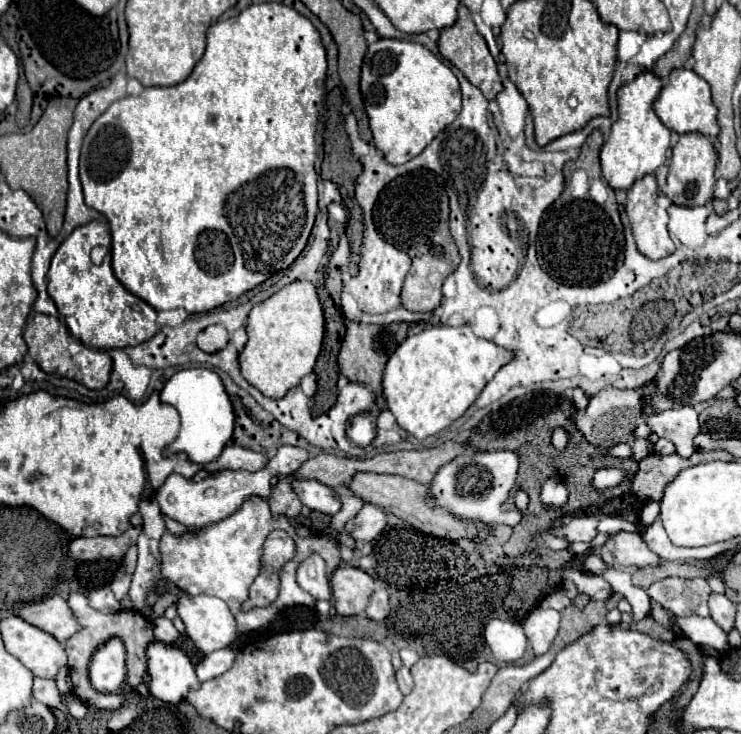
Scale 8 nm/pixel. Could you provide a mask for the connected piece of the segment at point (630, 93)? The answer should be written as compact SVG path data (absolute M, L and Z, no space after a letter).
M642 71L634 81L618 89L618 121L612 125L608 139L600 149L602 175L614 189L628 189L636 179L654 173L668 155L670 129L662 125L652 109L654 99L662 89L662 81L652 71Z

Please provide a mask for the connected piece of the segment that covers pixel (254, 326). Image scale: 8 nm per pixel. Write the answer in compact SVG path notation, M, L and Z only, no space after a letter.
M310 281L288 283L278 293L274 293L266 301L252 307L252 311L248 315L246 331L248 331L248 343L238 357L244 379L250 385L254 385L260 393L264 393L266 397L284 397L284 393L288 389L296 387L304 375L312 373L314 363L316 363L318 353L320 353L320 347L322 347L324 313L322 313L322 305L320 305L316 287Z

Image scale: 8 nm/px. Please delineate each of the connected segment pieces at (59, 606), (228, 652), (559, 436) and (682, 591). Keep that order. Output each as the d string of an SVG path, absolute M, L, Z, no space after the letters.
M58 595L44 599L44 601L24 605L18 611L18 617L22 617L26 623L50 633L60 643L64 643L72 633L76 633L76 629L80 629L76 625L76 619L72 617L72 611L68 609L68 603Z
M218 649L210 655L206 655L198 665L196 665L196 675L200 681L208 681L208 679L214 679L222 673L226 673L232 663L234 663L234 657L236 657L236 651L232 649Z
M556 427L554 433L552 433L552 445L562 451L562 449L568 445L568 441L570 441L568 429L566 429L566 427Z
M666 577L652 583L646 589L648 597L676 615L700 615L708 617L708 595L712 593L706 577L680 579Z

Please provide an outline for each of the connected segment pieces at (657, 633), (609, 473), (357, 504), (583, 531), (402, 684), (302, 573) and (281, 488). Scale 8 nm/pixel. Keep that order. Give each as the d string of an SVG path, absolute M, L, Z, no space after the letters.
M644 617L640 623L636 623L634 629L640 631L640 633L646 633L646 635L650 635L650 637L664 639L664 641L674 641L674 639L676 639L676 635L674 635L672 631L668 631L668 629L662 627L662 625L658 625L652 617Z
M600 469L600 471L596 471L592 483L596 489L608 489L608 487L618 485L624 477L626 477L626 473L622 469Z
M340 491L340 493L336 493L336 495L338 495L338 499L342 501L342 509L332 517L332 527L334 527L336 531L344 533L344 521L352 519L352 517L362 509L364 501L358 499L354 493L344 493L344 491Z
M570 517L570 519L564 519L558 527L552 527L550 533L566 541L590 543L596 537L596 523L598 523L596 517Z
M400 667L398 671L396 671L396 681L398 681L398 687L400 687L400 691L404 693L404 695L408 695L410 691L412 691L412 675L410 675L410 669L408 667Z
M312 553L298 565L296 583L304 591L308 591L314 599L324 599L324 601L332 599L330 581L326 573L326 561L318 553Z
M280 479L278 485L272 489L272 497L268 499L272 505L272 513L276 515L288 515L298 517L302 503L298 503L296 493L292 493L292 487L288 485L288 479Z

